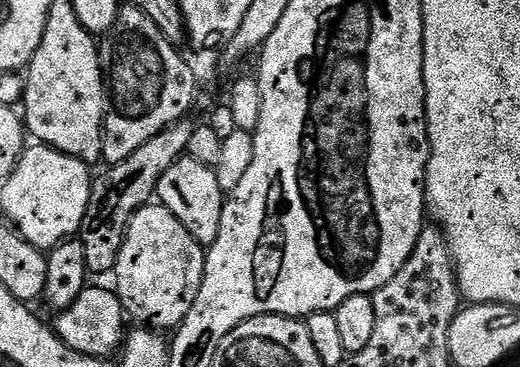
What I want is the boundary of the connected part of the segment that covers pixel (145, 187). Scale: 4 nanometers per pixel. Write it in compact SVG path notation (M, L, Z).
M180 120L169 124L161 132L157 132L157 136L153 136L153 140L145 140L145 144L141 144L141 148L137 148L137 152L133 152L133 156L129 156L129 160L125 160L121 164L104 169L104 174L94 179L91 183L91 195L89 196L89 208L85 212L85 220L81 224L77 239L84 245L85 264L88 271L92 275L107 274L110 275L114 271L119 253L123 247L123 241L127 235L129 224L133 220L133 216L141 209L142 206L148 205L156 197L159 189L159 181L161 176L165 176L165 172L178 159L184 157L189 148L189 139L193 137L196 123L191 120Z

